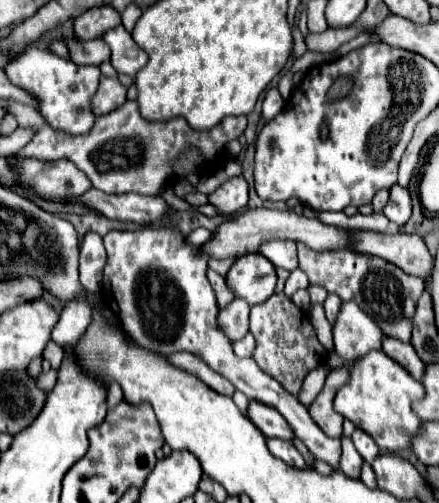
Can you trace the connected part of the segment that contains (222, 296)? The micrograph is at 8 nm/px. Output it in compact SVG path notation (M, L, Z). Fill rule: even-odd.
M209 270L209 272L207 272L207 276L209 276L209 282L211 282L211 286L213 286L213 292L215 292L215 298L217 298L217 306L223 310L223 308L233 300L231 290L227 288L227 284L225 284L223 276L219 276L217 272Z

